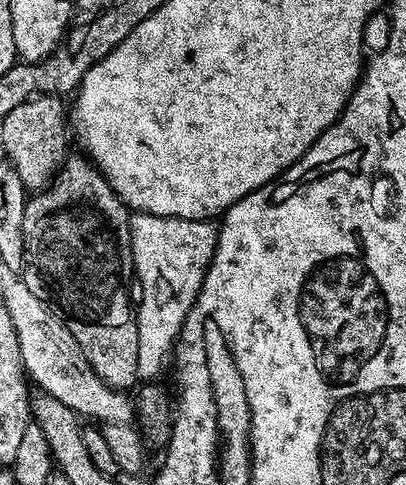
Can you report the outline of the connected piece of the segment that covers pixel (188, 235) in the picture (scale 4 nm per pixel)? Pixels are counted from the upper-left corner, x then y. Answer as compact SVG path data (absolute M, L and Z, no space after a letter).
M141 212L129 217L131 250L135 280L141 283L141 300L136 305L139 336L138 374L142 381L149 382L161 372L165 359L174 351L177 335L201 289L203 278L209 269L213 251L217 249L216 223L208 220L184 220L183 218L150 218Z

